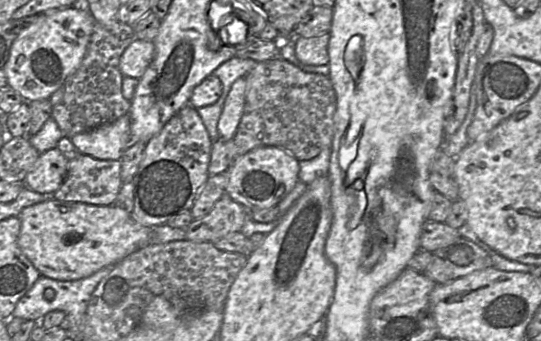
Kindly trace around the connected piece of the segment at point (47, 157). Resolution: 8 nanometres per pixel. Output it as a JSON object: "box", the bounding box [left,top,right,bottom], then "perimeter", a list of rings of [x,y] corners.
{"box":[25,148,68,193],"perimeter":[[[57,148],[43,152],[27,173],[25,185],[38,193],[56,192],[66,177],[68,161]]]}

